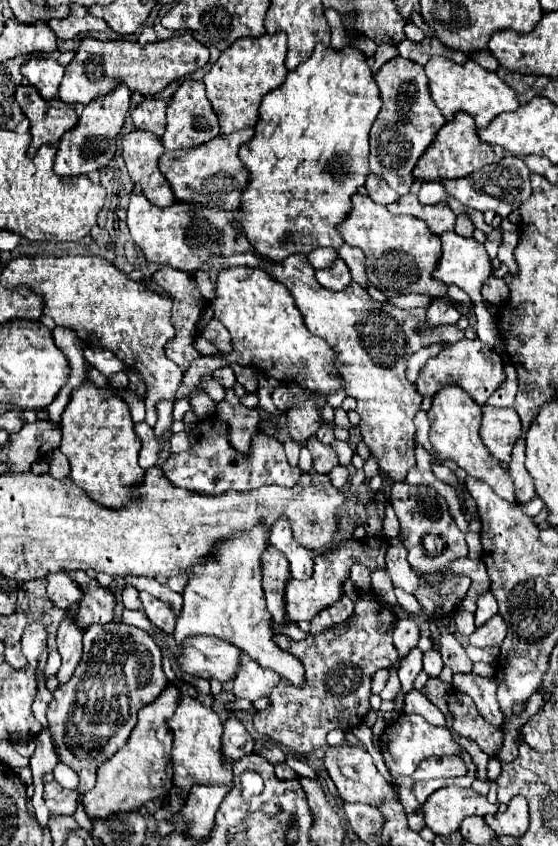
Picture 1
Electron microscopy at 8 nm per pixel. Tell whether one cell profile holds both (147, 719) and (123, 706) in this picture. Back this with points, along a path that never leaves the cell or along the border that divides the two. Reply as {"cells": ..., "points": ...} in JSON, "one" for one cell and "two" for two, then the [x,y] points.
{"cells":"two","points":[[95,782],[98,767],[126,745],[136,726],[138,713],[148,703],[155,701],[160,696],[160,693],[168,686],[169,680]]}

